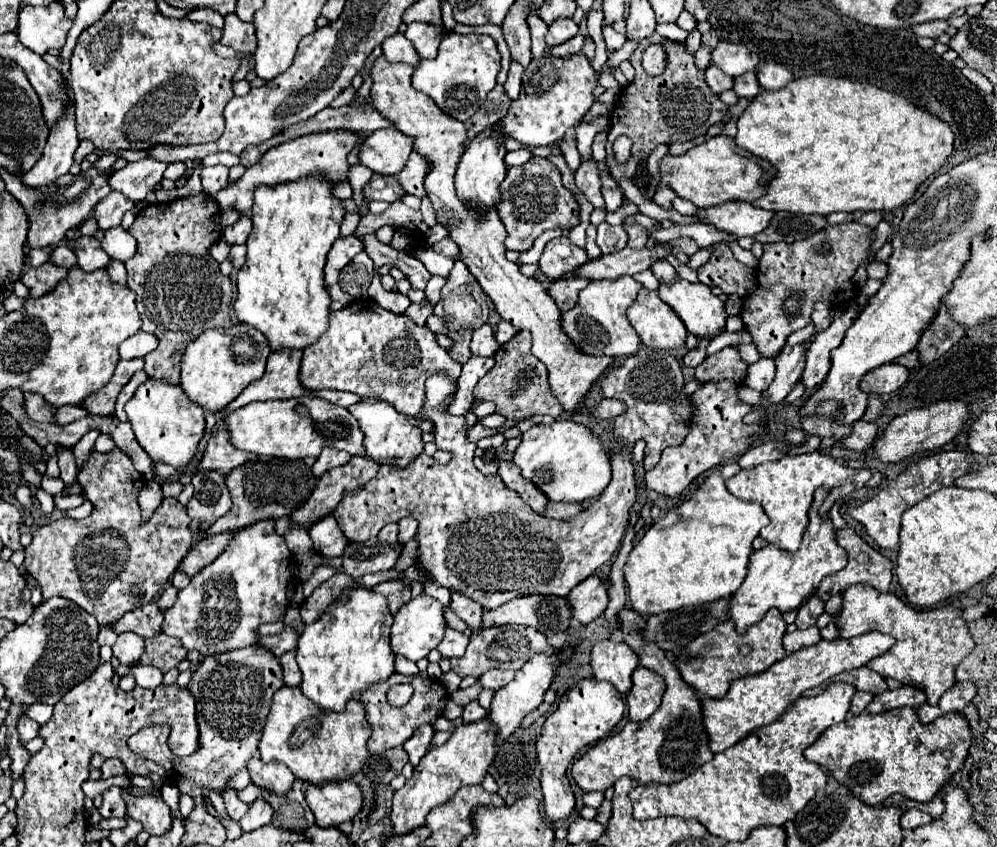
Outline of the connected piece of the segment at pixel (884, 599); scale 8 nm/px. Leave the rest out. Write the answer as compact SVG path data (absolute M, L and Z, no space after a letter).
M849 585L841 597L841 611L835 617L839 639L863 635L869 631L869 627L877 627L877 631L883 631L895 639L895 645L889 649L889 653L867 663L869 669L877 671L881 677L893 677L903 685L921 689L931 705L935 705L935 701L939 701L941 695L953 687L953 671L975 645L963 619L963 609L945 605L917 611L905 605L894 593L879 593L869 585Z

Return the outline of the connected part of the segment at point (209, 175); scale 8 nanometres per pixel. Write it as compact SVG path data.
M213 165L213 167L203 167L201 169L201 183L203 183L203 193L213 195L219 189L223 189L227 185L227 177L229 177L229 167L225 165Z

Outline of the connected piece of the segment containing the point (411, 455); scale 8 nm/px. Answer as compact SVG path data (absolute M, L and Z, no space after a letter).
M361 399L359 403L349 407L349 413L359 421L365 433L365 441L363 441L365 449L373 459L383 459L391 465L405 467L409 461L413 461L423 451L421 429L407 415L401 415L399 411L395 411L391 403Z

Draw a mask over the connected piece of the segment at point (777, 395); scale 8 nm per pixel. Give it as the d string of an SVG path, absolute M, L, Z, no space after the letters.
M799 343L795 347L785 347L781 351L779 361L775 361L777 375L775 375L773 383L769 385L769 389L765 391L765 397L771 405L779 405L789 395L789 391L793 389L797 379L801 377L807 349L809 349L809 343Z

